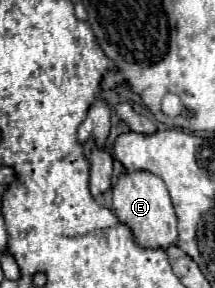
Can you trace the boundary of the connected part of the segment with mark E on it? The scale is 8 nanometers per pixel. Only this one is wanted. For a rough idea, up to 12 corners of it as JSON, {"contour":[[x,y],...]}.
{"contour":[[123,173],[113,211],[145,249],[177,243],[165,183]]}

